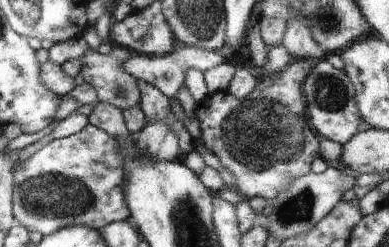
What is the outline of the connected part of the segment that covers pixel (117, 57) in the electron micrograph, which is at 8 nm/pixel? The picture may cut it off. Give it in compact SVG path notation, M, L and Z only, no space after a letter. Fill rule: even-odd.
M114 45L107 55L89 51L81 59L83 65L80 74L85 82L96 89L99 102L111 103L120 110L140 103L137 80L121 67L131 53L128 48Z

